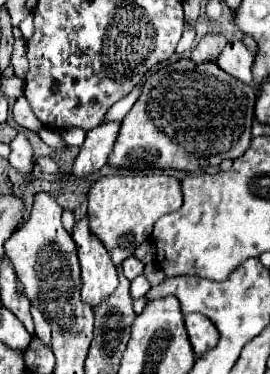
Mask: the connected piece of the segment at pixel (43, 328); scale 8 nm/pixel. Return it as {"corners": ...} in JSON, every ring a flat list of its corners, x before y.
{"corners":[[32,305,30,311,32,311,32,319,34,319,34,327,36,327,38,335,44,337,44,343,50,343,50,325,48,325,48,321,44,319,44,315,40,313,40,309,36,305]]}

